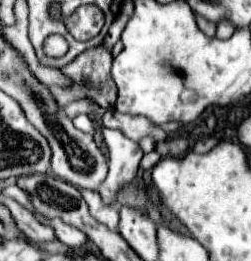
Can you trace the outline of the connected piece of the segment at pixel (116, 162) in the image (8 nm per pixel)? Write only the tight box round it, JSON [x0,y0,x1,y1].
[100,127,142,206]

